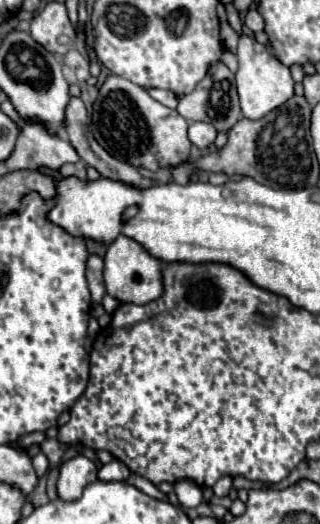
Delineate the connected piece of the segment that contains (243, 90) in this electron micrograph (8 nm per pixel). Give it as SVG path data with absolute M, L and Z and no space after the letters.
M241 34L239 46L237 46L237 56L239 56L239 70L237 70L237 92L241 100L241 110L245 118L259 120L273 108L285 104L293 96L293 78L289 74L289 68L279 62L267 46L259 44L253 36Z

